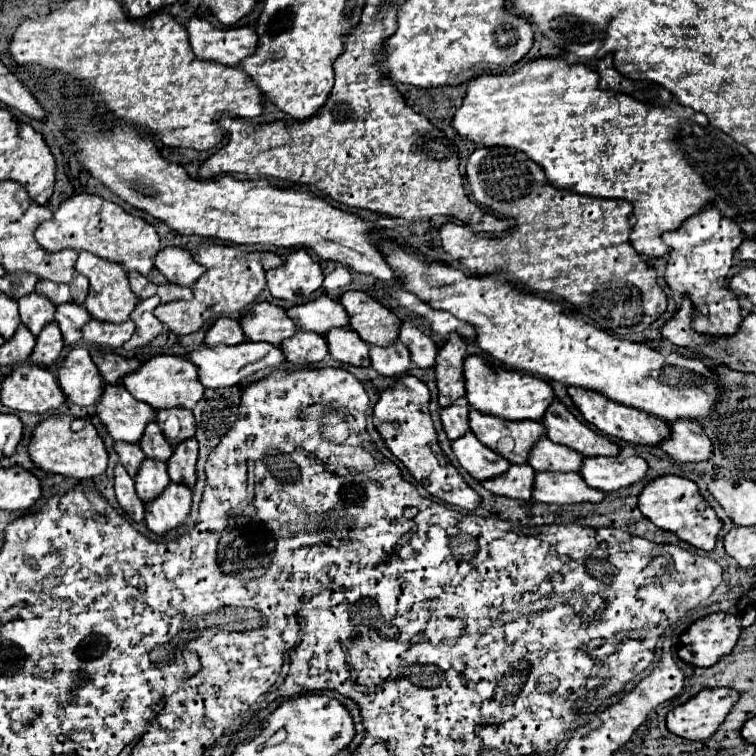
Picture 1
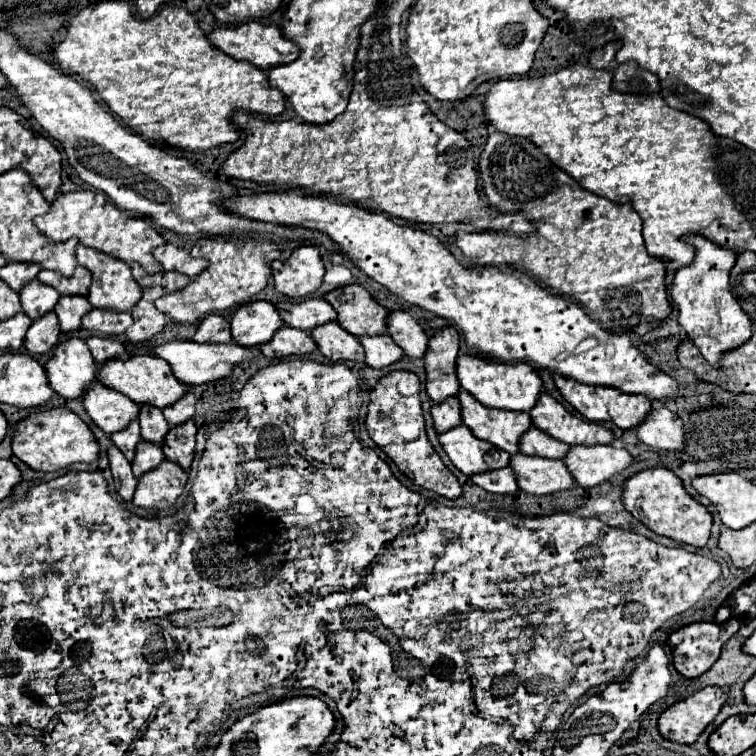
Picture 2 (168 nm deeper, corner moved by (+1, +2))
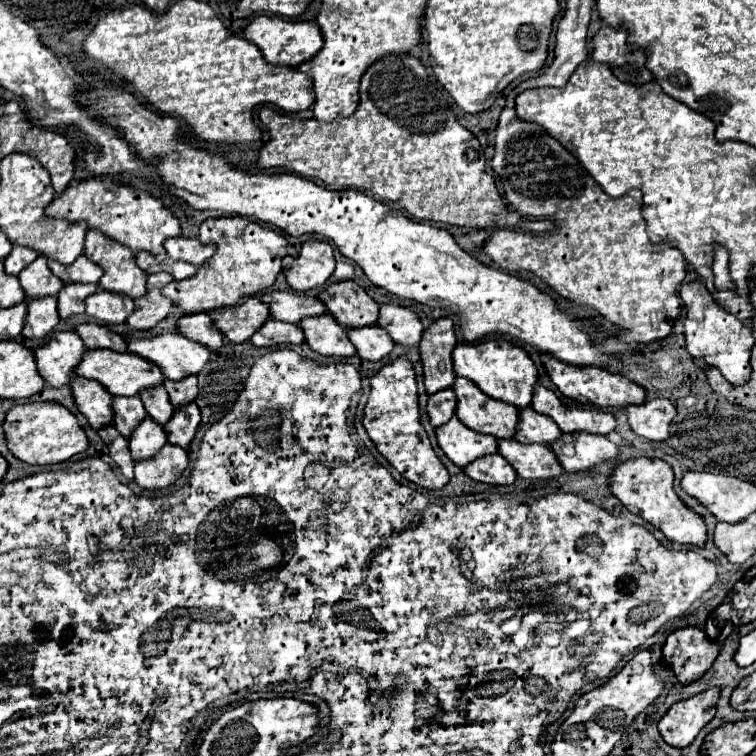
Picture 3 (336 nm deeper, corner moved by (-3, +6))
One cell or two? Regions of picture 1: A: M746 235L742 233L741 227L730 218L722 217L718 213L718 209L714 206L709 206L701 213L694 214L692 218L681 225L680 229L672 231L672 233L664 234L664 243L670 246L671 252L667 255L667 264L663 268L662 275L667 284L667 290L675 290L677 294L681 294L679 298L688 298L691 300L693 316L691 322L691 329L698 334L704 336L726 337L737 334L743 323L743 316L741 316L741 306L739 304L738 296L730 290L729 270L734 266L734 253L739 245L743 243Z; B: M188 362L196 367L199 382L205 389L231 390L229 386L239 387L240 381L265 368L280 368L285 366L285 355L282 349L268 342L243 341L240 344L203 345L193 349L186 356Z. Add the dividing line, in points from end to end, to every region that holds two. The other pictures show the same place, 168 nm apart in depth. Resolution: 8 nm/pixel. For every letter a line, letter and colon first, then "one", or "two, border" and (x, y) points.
A: one
B: one

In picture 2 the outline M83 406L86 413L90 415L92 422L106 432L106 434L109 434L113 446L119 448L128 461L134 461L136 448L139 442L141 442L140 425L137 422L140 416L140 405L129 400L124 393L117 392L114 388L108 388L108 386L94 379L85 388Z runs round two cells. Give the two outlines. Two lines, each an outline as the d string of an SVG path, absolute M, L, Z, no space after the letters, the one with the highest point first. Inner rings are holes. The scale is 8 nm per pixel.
M97 379L85 388L83 406L92 422L109 435L127 428L132 421L138 421L140 416L139 404Z
M132 421L127 428L123 428L120 432L114 432L109 435L113 446L119 448L128 461L134 461L136 456L136 448L141 442L140 425L137 421Z

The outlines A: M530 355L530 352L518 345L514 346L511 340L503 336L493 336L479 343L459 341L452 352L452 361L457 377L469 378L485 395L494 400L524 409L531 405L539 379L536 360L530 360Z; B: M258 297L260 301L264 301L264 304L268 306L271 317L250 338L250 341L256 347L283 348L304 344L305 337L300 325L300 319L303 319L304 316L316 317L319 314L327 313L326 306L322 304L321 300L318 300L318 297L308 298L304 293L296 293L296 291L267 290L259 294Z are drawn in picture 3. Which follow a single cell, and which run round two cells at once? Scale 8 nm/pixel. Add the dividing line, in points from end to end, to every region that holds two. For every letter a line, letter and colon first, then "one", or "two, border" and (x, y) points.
A: one
B: two, border (271, 317), (280, 321), (299, 324)

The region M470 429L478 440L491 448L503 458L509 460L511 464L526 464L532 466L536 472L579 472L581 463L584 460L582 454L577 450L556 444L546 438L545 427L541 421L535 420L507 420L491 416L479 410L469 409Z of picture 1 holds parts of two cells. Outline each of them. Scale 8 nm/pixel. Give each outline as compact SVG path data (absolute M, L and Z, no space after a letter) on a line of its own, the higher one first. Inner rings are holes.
M469 409L470 429L478 440L511 464L526 464L531 448L546 437L541 421L507 420Z
M544 437L531 448L527 463L536 472L579 472L583 460L577 450Z

